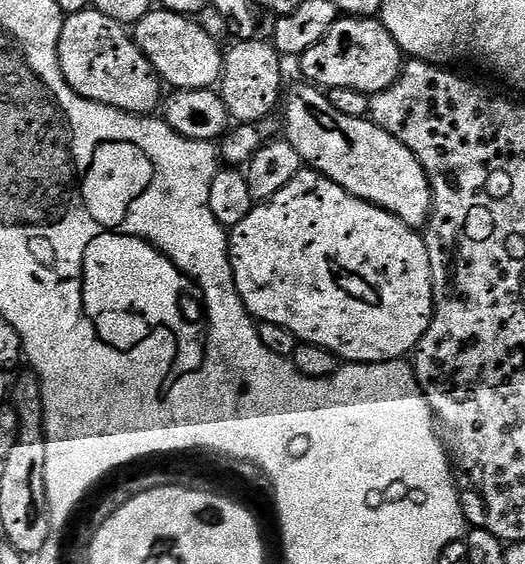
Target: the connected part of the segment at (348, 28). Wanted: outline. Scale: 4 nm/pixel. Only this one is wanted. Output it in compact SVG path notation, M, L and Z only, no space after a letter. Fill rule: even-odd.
M341 17L311 49L299 56L301 71L310 84L321 89L342 87L375 96L397 80L403 66L401 47L377 17Z

